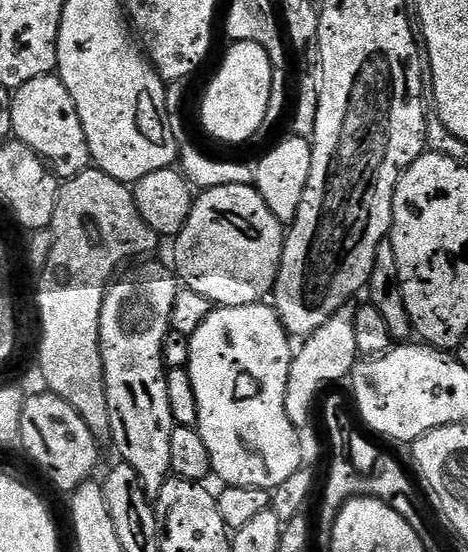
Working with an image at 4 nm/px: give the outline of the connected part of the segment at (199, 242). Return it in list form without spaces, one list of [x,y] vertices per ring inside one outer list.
[[[229,184],[212,190],[202,191],[192,201],[189,220],[174,239],[174,273],[178,281],[188,290],[200,294],[216,307],[252,306],[254,302],[263,302],[274,291],[279,275],[279,265],[283,255],[285,226],[269,212],[269,204],[255,189],[254,185]]]

